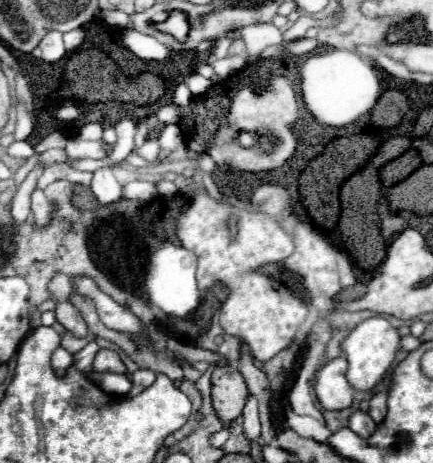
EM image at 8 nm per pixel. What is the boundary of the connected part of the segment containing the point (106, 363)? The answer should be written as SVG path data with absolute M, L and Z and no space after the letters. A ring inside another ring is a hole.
M100 349L96 353L96 359L92 363L92 371L96 371L96 373L106 373L108 371L108 373L126 375L126 367L124 367L122 359L112 349Z

